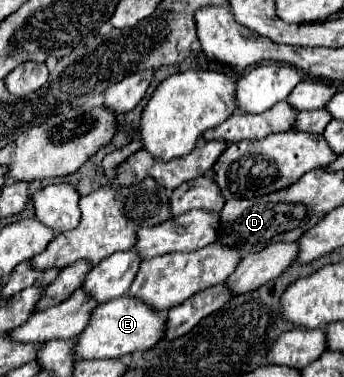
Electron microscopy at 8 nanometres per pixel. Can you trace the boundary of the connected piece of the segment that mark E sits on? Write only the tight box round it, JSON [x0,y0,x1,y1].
[75,294,167,360]

